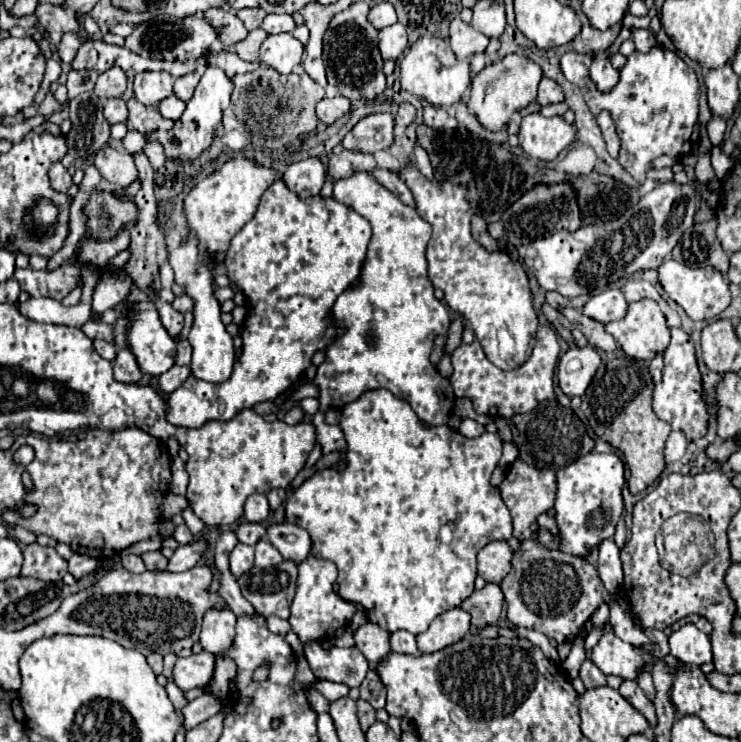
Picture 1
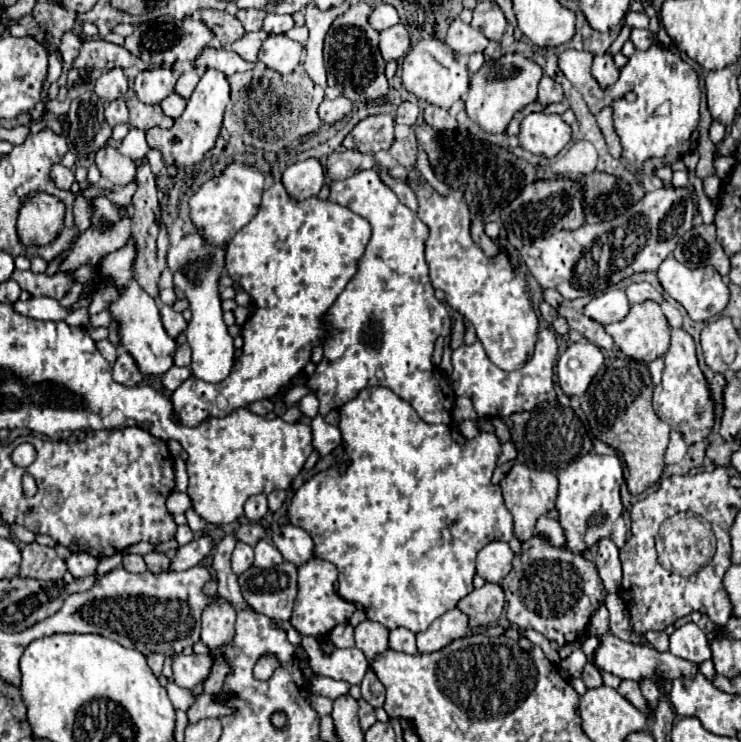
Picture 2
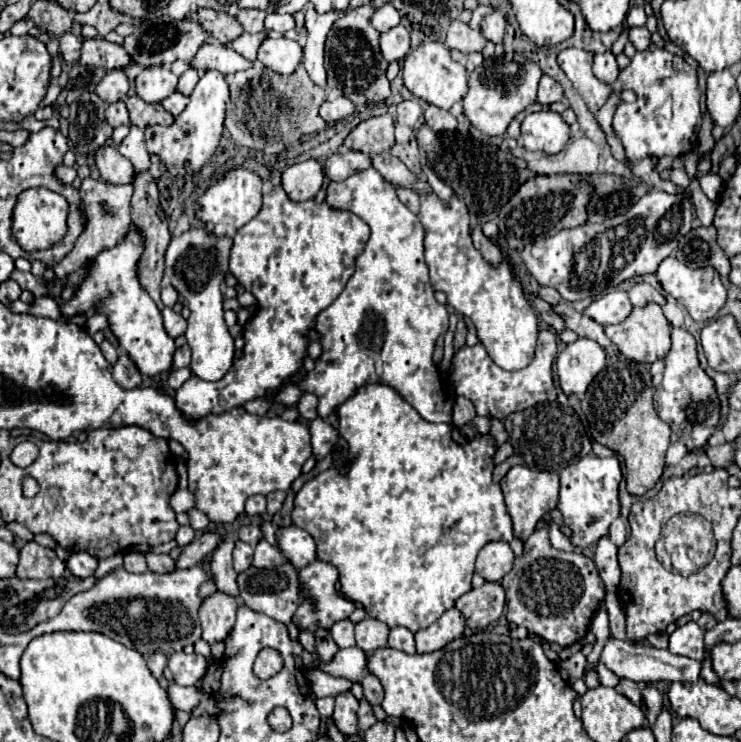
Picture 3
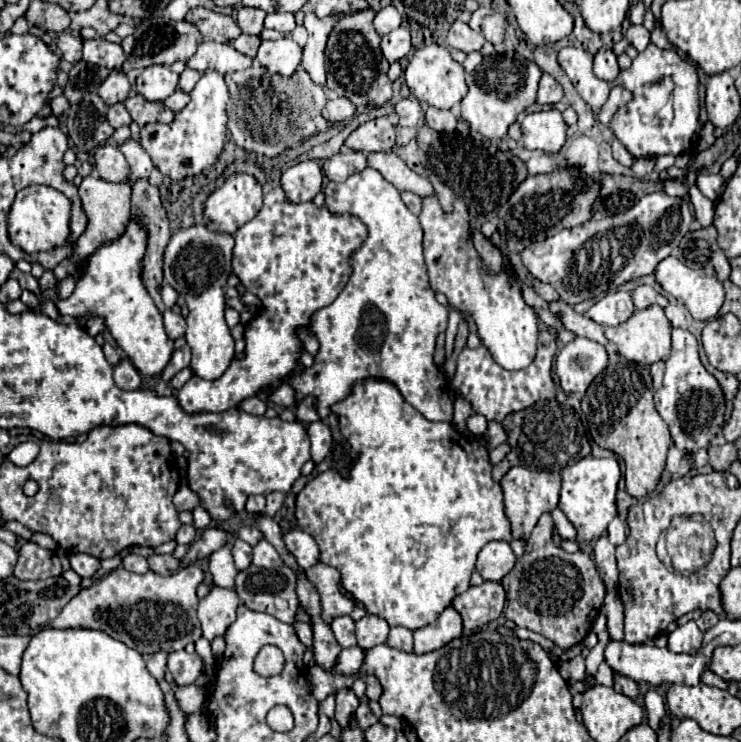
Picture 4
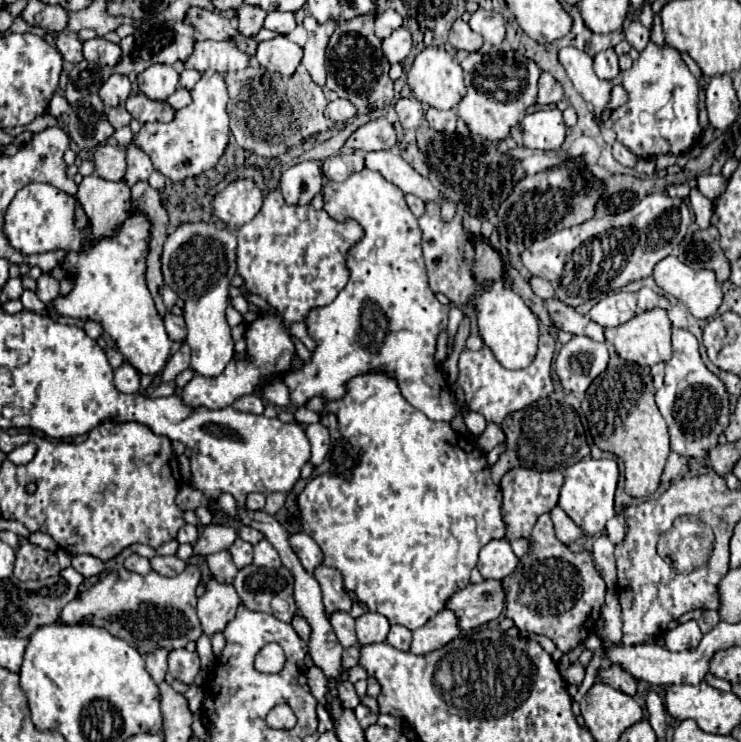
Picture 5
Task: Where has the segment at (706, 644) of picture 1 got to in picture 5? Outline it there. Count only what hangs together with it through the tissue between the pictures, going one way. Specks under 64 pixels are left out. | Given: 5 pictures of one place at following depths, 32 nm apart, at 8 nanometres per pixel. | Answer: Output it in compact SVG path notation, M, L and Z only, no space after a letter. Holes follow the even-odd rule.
M688 620L684 624L678 624L670 630L664 632L664 648L670 652L680 652L680 650L690 650L696 648L702 640L702 632L696 624L696 620Z

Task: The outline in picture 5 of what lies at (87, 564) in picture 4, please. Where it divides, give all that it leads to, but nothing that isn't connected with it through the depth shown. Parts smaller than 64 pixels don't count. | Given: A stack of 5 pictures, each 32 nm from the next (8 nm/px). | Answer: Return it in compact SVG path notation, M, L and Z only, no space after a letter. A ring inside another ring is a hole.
M80 554L80 556L72 556L72 568L78 570L84 578L92 578L92 576L100 576L106 570L106 564L100 558Z

